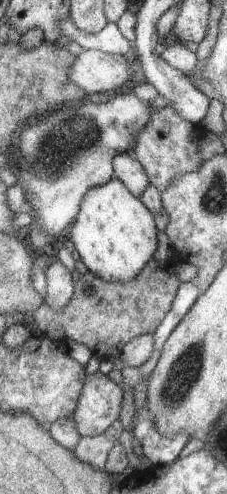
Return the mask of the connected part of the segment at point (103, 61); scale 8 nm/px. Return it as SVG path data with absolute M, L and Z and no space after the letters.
M81 50L75 56L75 62L69 68L67 78L71 84L79 86L81 92L85 92L85 94L111 92L115 88L121 88L129 80L129 66L125 62L125 56L113 56L113 54L103 54L103 52L95 52L95 50Z

